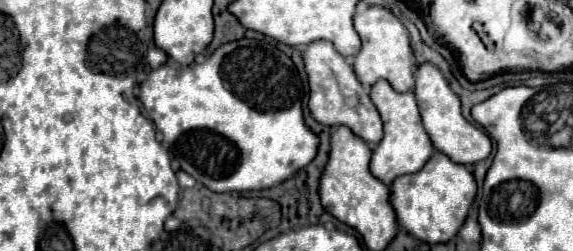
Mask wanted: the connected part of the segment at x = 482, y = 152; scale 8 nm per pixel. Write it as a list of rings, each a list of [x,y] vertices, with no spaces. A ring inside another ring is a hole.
[[[424,63],[418,67],[414,93],[418,99],[418,107],[422,113],[422,123],[426,127],[426,133],[430,135],[438,151],[442,151],[444,155],[450,155],[454,163],[462,163],[462,165],[474,165],[478,161],[484,161],[490,155],[492,151],[490,137],[464,119],[462,109],[460,109],[460,97],[450,89],[446,77],[436,65]]]

